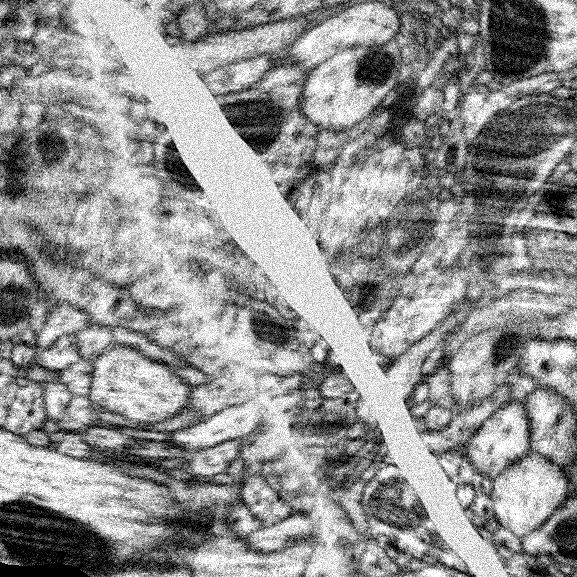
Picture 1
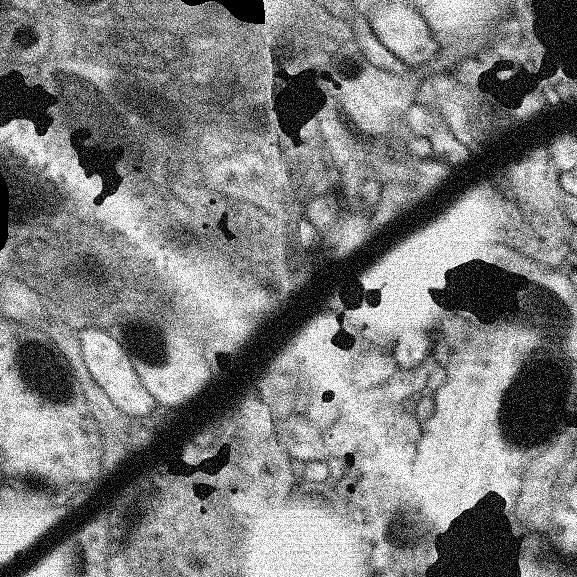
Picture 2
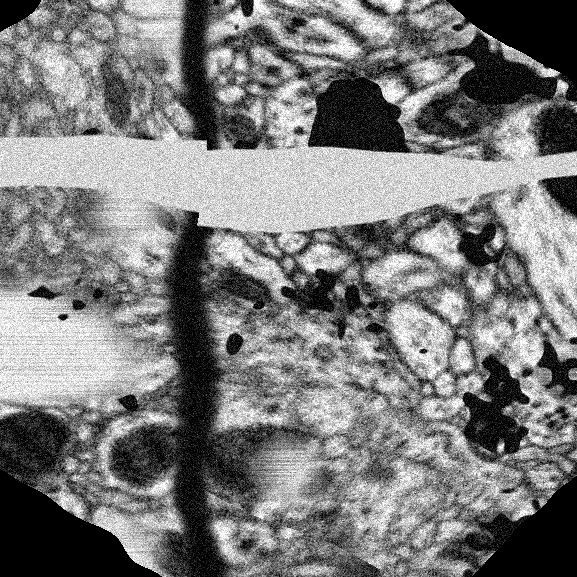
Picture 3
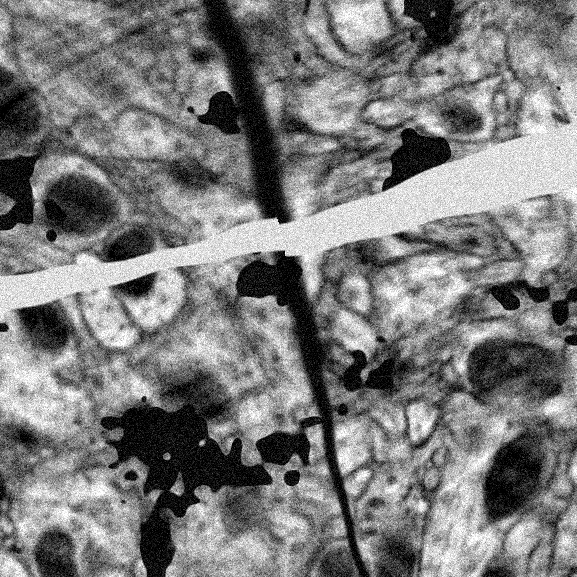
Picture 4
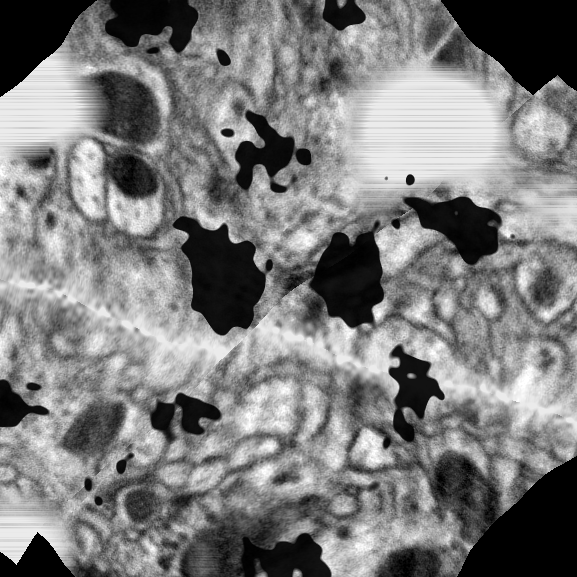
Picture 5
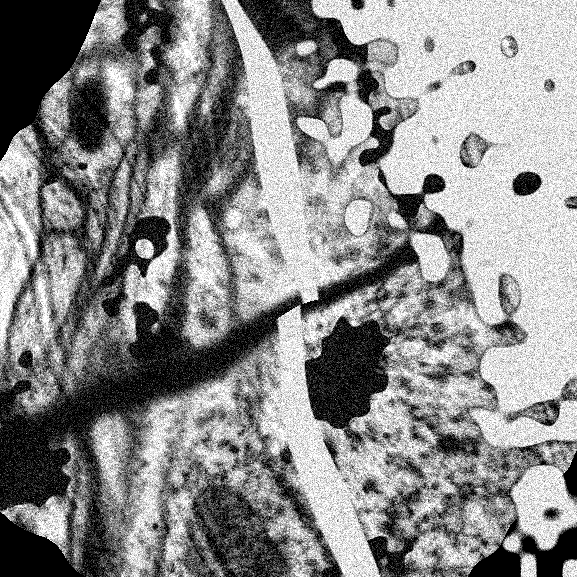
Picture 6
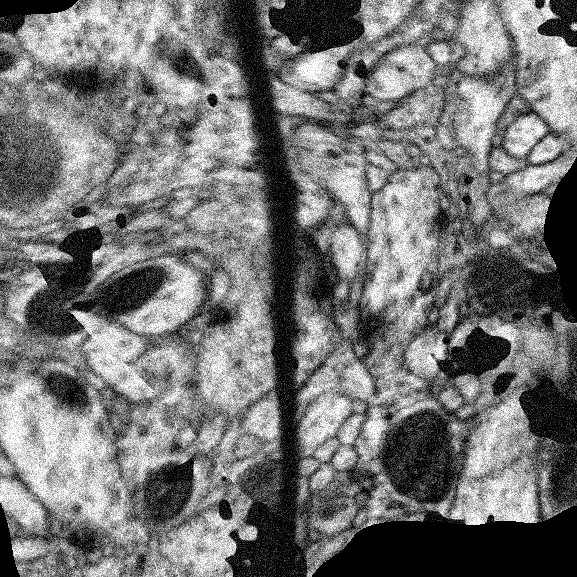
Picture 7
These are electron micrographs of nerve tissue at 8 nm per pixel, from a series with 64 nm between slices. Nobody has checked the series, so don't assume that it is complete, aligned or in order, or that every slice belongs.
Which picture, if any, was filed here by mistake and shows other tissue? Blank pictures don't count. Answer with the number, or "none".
6

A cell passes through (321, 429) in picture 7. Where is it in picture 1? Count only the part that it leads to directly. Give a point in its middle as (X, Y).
(136, 390)

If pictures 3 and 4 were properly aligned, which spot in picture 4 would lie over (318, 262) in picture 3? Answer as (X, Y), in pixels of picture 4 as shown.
(356, 341)

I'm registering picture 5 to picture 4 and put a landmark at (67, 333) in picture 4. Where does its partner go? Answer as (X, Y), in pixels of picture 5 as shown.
(49, 164)

